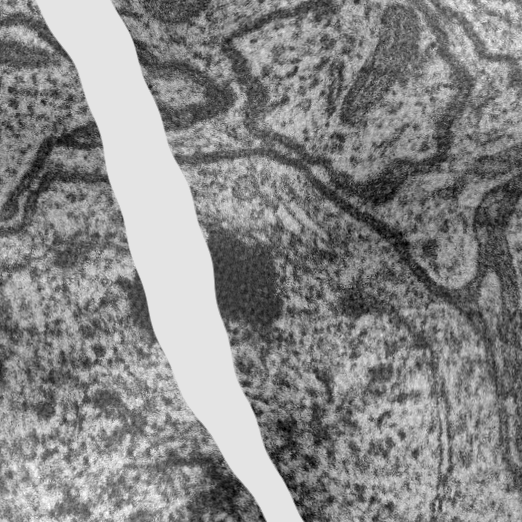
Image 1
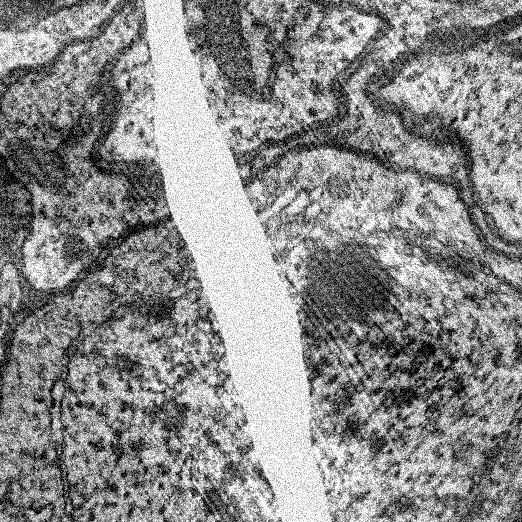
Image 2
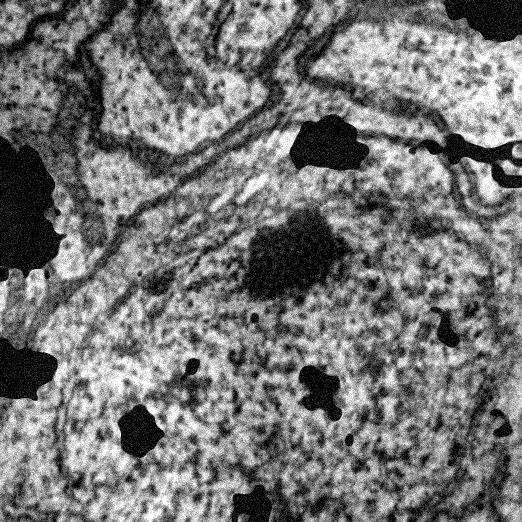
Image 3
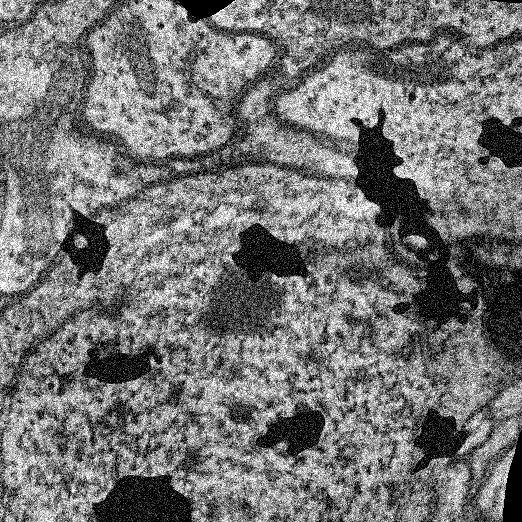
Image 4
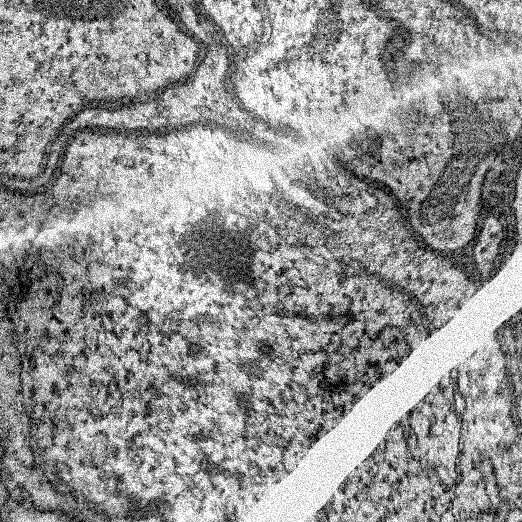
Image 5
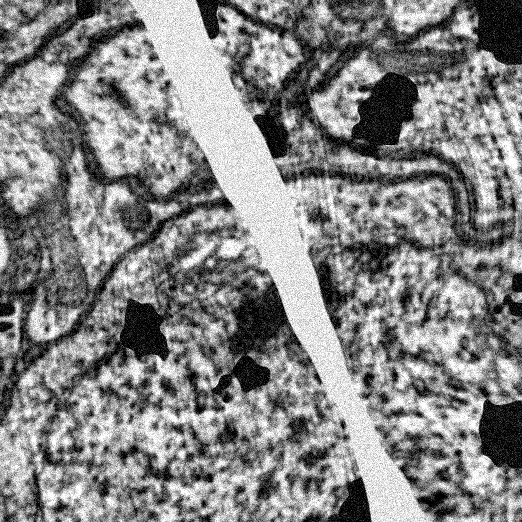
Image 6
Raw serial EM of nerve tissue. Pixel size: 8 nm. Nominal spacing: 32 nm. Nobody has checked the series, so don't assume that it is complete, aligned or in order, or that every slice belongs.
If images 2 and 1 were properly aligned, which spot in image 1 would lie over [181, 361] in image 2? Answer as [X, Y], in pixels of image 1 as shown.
[329, 362]

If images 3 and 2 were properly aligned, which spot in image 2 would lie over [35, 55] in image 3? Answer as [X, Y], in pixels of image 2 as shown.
[61, 77]

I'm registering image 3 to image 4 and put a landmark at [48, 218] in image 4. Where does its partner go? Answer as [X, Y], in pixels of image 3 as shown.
[99, 216]

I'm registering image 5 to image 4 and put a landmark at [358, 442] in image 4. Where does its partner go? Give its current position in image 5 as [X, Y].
[94, 371]

